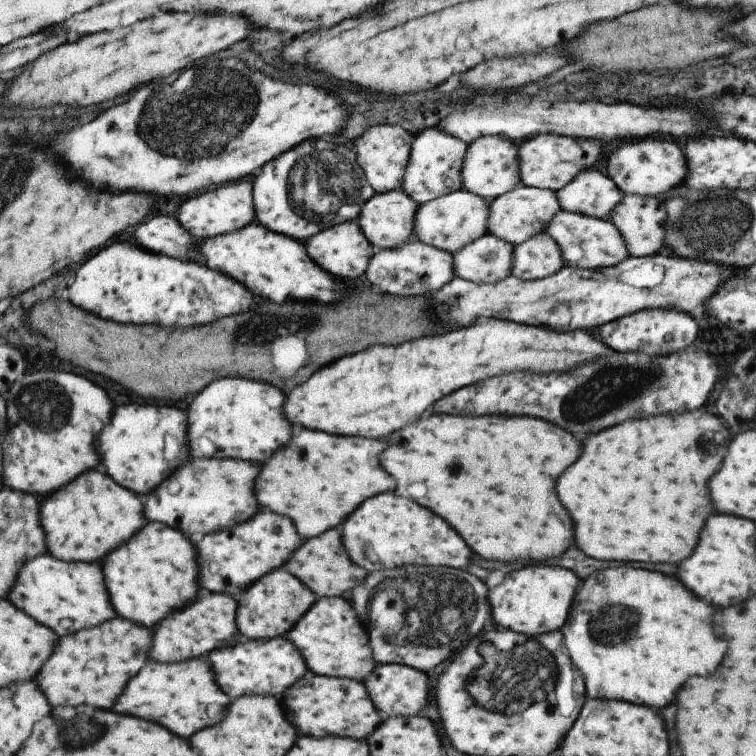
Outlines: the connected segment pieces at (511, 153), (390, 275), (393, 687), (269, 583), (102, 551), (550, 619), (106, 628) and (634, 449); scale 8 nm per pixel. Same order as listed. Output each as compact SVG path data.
M498 135L480 136L471 142L461 168L463 188L490 202L516 188L516 185L522 183L519 169L519 148L518 144Z
M410 240L397 249L377 249L369 260L365 275L380 290L400 297L428 296L439 291L455 277L453 270L453 253L424 244L422 241Z
M379 663L362 681L382 720L417 715L428 704L428 675L417 668L398 663Z
M286 569L264 575L238 594L237 627L249 639L271 639L292 630L304 613L316 602L313 592Z
M90 470L42 500L40 522L52 556L66 562L96 562L120 544L126 544L144 526L142 500L130 490L118 486L110 476Z
M544 564L524 566L504 580L504 584L488 593L491 616L498 627L536 638L538 635L560 630L569 620L572 600L578 586L578 576L566 568L554 568Z
M124 618L104 622L90 630L80 630L60 638L54 654L38 672L36 684L52 706L90 704L102 710L112 710L116 698L124 690L124 680L128 684L128 680L148 662L150 644L152 630L136 626Z
M694 410L694 412L686 412L686 414L672 414L672 416L650 416L650 418L642 418L642 420L630 420L630 422L622 422L610 430L604 430L600 434L590 436L584 442L584 450L582 456L578 458L578 462L574 462L556 482L556 490L558 490L558 498L562 500L564 508L570 512L572 520L574 520L574 528L576 528L576 546L586 552L592 558L600 558L600 560L622 560L622 562L664 562L664 564L680 564L680 560L686 560L692 554L692 548L696 546L698 540L698 532L704 528L708 516L712 516L716 510L712 508L712 500L708 496L708 478L712 474L716 474L720 470L720 464L724 460L729 451L730 440L734 437L728 432L728 428L712 414L706 414L702 410Z

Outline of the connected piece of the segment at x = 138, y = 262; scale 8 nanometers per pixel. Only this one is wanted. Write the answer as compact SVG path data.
M116 242L90 256L76 272L68 290L70 302L94 312L100 318L122 324L160 324L160 326L200 326L246 312L252 294L236 279L202 263L175 259L138 248L136 242Z

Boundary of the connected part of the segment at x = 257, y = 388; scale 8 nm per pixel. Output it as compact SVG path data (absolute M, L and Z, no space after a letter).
M224 378L206 386L194 398L194 404L188 408L188 438L192 456L196 458L236 458L248 462L264 462L268 460L280 446L288 444L292 438L292 424L284 418L282 406L286 396L282 390L274 388L268 382L256 380L240 380L240 378Z

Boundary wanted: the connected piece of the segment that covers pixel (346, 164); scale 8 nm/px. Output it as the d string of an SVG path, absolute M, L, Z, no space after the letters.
M306 140L304 144L284 152L276 160L270 160L262 169L262 174L253 181L255 220L268 230L292 237L297 241L305 241L332 225L356 221L364 203L376 194L352 146L348 148L340 144L330 144L326 140Z

